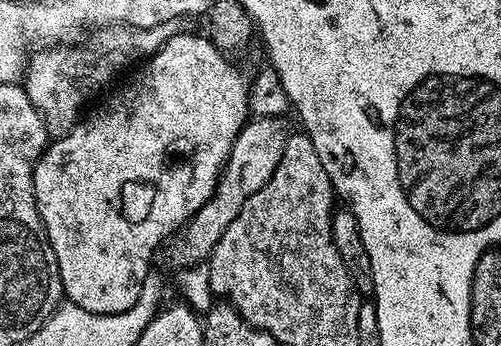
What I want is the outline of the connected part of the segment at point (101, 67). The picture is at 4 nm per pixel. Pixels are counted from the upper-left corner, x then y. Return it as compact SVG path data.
M179 21L161 23L152 29L120 28L116 32L120 33L111 41L112 53L74 53L71 50L74 48L71 47L51 47L46 51L39 51L43 53L36 52L30 58L29 68L25 73L25 88L35 109L43 117L43 126L47 128L48 134L55 139L64 137L76 121L80 120L84 112L83 104L94 95L95 89L109 84L111 76L122 65L150 58L180 29Z

